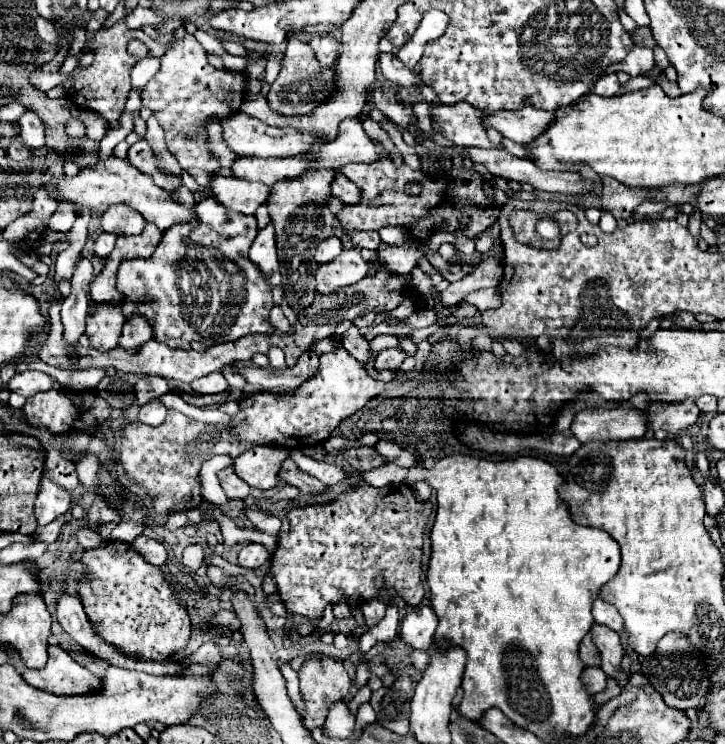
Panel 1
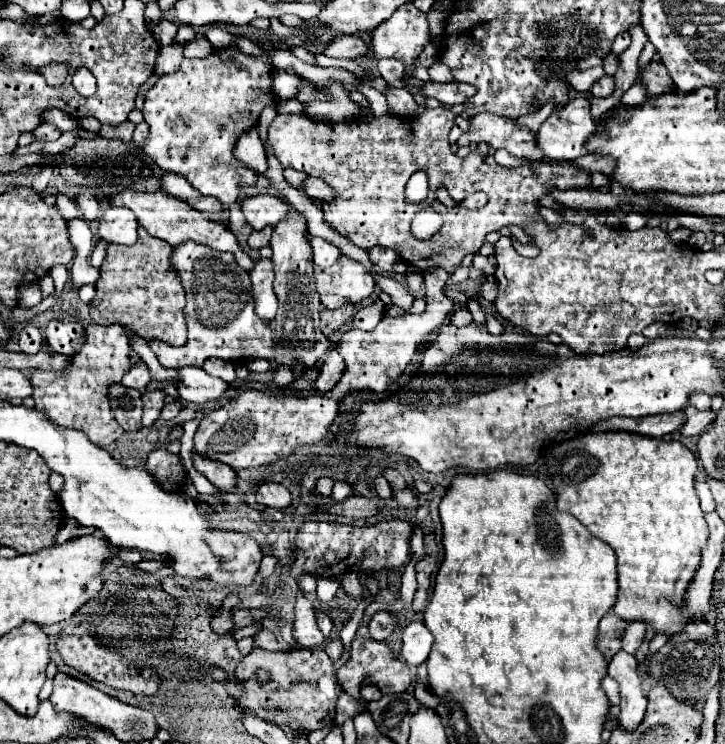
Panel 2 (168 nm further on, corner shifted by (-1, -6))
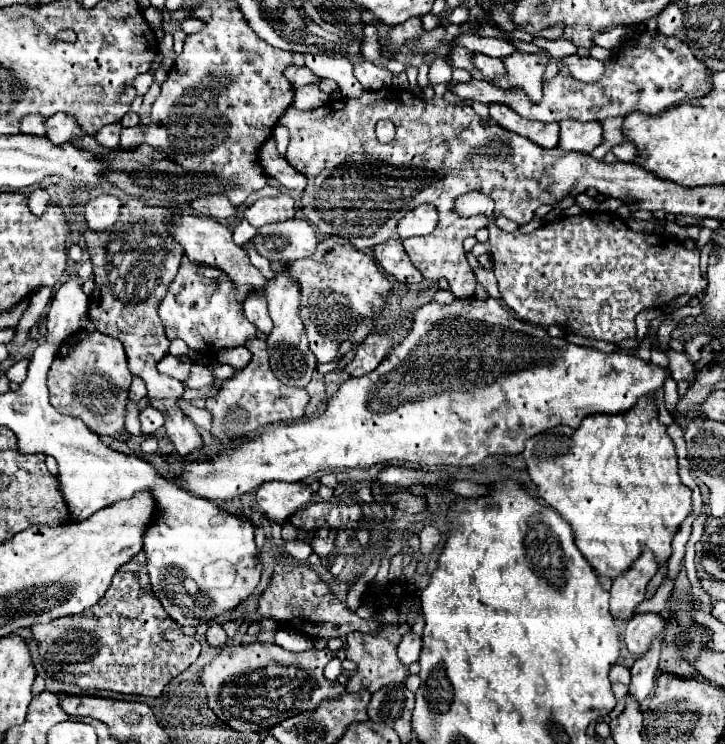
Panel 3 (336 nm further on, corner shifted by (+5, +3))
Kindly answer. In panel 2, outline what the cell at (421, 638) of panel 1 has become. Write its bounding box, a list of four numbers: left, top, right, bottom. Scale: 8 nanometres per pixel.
[402,621,432,667]

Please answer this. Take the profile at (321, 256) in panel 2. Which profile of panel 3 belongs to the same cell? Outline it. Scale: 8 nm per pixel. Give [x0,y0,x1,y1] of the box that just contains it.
[250,220,318,262]

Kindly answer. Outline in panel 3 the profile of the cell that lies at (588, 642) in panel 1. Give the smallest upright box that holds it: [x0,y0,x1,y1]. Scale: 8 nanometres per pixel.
[610,550,658,622]

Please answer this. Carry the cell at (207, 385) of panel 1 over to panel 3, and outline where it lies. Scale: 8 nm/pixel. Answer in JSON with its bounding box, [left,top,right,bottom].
[158,354,192,382]

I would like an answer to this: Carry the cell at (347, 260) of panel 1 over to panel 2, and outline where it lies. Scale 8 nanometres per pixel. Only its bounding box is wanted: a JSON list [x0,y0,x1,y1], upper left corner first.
[314,255,374,309]

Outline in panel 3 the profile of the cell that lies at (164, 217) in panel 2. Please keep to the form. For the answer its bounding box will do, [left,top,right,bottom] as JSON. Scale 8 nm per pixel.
[172,212,266,302]

